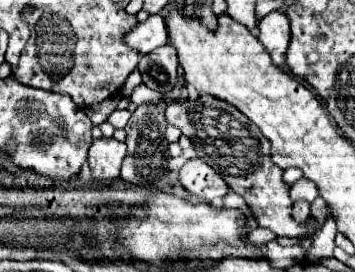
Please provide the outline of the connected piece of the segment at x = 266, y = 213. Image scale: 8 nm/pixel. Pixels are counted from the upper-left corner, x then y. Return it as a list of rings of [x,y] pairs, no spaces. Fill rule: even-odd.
[[[199,96],[197,100],[179,100],[175,104],[169,104],[165,108],[165,118],[169,124],[177,126],[185,136],[189,136],[197,150],[197,156],[213,166],[229,182],[233,192],[245,198],[245,202],[255,212],[259,226],[273,230],[277,236],[305,238],[313,236],[324,224],[328,209],[326,204],[320,204],[323,201],[321,197],[316,198],[310,206],[310,216],[315,220],[313,224],[293,222],[289,186],[281,180],[283,170],[271,162],[269,142],[265,142],[265,136],[237,108],[211,96]],[[314,206],[320,206],[320,210],[314,210]]]

